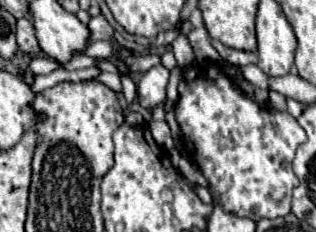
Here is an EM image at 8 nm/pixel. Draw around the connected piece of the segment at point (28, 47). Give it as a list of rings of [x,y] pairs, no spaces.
[[[23,17],[17,21],[17,45],[25,55],[31,55],[31,57],[41,53],[41,47],[33,31],[33,21],[29,17]]]

